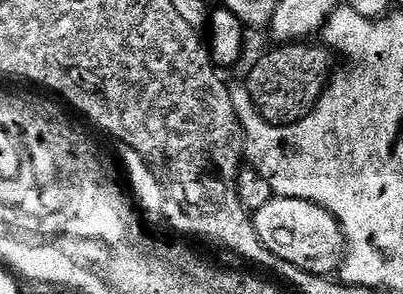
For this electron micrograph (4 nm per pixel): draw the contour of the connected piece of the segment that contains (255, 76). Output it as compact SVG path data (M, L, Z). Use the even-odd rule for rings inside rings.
M294 41L273 46L275 48L268 55L261 56L252 65L251 72L245 78L253 105L261 117L273 126L288 127L291 123L300 123L319 104L327 84L333 78L332 56L322 55L309 43Z

